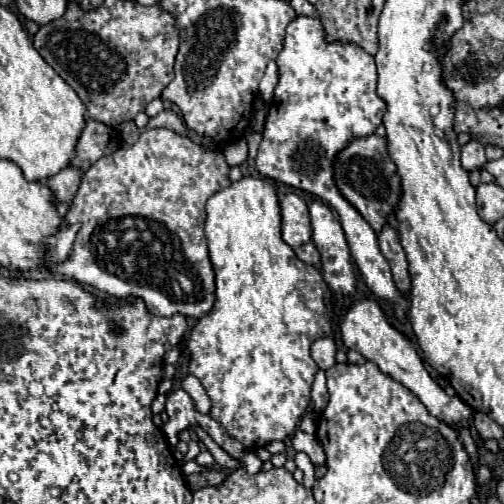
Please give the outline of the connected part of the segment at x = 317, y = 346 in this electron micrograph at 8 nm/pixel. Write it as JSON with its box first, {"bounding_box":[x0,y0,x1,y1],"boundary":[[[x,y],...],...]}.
{"bounding_box":[311,338,337,370],"boundary":[[[319,338],[311,346],[311,356],[317,362],[317,366],[321,366],[321,370],[329,370],[335,366],[335,352],[337,346],[331,338]]]}

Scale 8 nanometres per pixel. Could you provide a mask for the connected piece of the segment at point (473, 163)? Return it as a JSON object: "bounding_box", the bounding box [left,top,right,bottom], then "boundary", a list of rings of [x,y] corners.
{"bounding_box":[461,140,487,172],"boundary":[[[471,140],[467,142],[463,148],[461,148],[461,164],[467,172],[471,170],[481,170],[485,164],[487,164],[487,158],[485,158],[485,148],[483,144]]]}

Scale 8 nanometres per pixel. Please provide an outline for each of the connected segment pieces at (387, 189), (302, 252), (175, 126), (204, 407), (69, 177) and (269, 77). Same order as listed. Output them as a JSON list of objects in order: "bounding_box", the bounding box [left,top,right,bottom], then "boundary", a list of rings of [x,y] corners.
[{"bounding_box":[335,134,399,232],"boundary":[[[371,134],[367,138],[353,140],[335,160],[335,182],[341,194],[361,212],[361,216],[373,226],[375,232],[387,224],[389,214],[399,210],[399,174],[395,172],[395,162],[387,152],[387,138]]]},{"bounding_box":[295,242,321,266],"boundary":[[[307,242],[307,244],[299,246],[299,248],[295,250],[295,254],[297,254],[297,258],[299,258],[299,260],[303,260],[305,264],[313,264],[313,266],[317,266],[317,264],[321,262],[319,252],[317,252],[317,248],[315,248],[315,244],[313,244],[313,242]]]},{"bounding_box":[147,110,187,136],"boundary":[[[163,110],[163,112],[159,112],[155,118],[151,118],[147,122],[147,128],[159,128],[159,126],[169,128],[169,130],[181,134],[181,136],[187,134],[187,126],[183,124],[183,120],[173,110]]]},{"bounding_box":[189,386,211,414],"boundary":[[[189,386],[189,390],[191,390],[191,398],[193,398],[193,402],[195,402],[195,410],[197,410],[199,414],[207,414],[209,408],[211,408],[209,396],[207,396],[205,392],[201,392],[201,388],[197,390],[197,386]]]},{"bounding_box":[45,166,83,202],"boundary":[[[67,166],[59,174],[45,180],[45,184],[55,192],[55,202],[71,202],[73,200],[75,192],[79,188],[79,182],[81,182],[81,174],[83,174],[81,170]]]},{"bounding_box":[259,60,277,102],"boundary":[[[271,60],[271,62],[267,64],[265,76],[263,76],[261,84],[259,84],[259,92],[261,92],[261,96],[263,96],[267,102],[273,98],[275,86],[277,86],[277,64]]]}]

